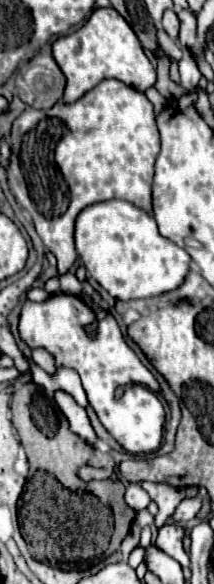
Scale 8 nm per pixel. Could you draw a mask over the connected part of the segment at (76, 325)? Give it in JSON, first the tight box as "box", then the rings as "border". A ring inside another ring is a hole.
{"box":[19,293,165,455],"border":[[[59,293],[51,295],[47,301],[25,301],[19,315],[19,335],[29,345],[29,349],[45,349],[53,355],[57,367],[75,369],[81,377],[81,385],[87,393],[89,404],[96,412],[103,427],[115,437],[115,441],[127,451],[137,455],[155,453],[163,439],[165,411],[159,399],[159,381],[155,375],[141,363],[135,351],[125,343],[121,329],[111,313],[99,319],[99,331],[95,339],[89,339],[83,333],[83,325],[97,321],[95,311],[83,303],[77,295]],[[129,385],[119,401],[115,400],[117,387]]]}

